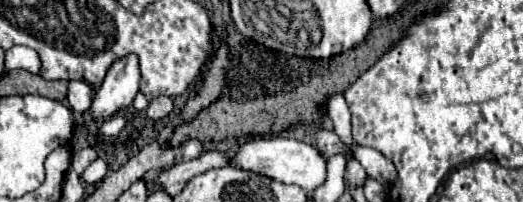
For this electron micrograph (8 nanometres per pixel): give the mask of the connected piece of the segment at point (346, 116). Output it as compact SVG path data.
M331 94L329 96L329 104L331 104L331 112L329 112L329 118L333 120L333 126L335 126L335 132L337 136L341 136L341 140L351 146L351 114L347 110L347 104L345 104L345 98L341 94Z

